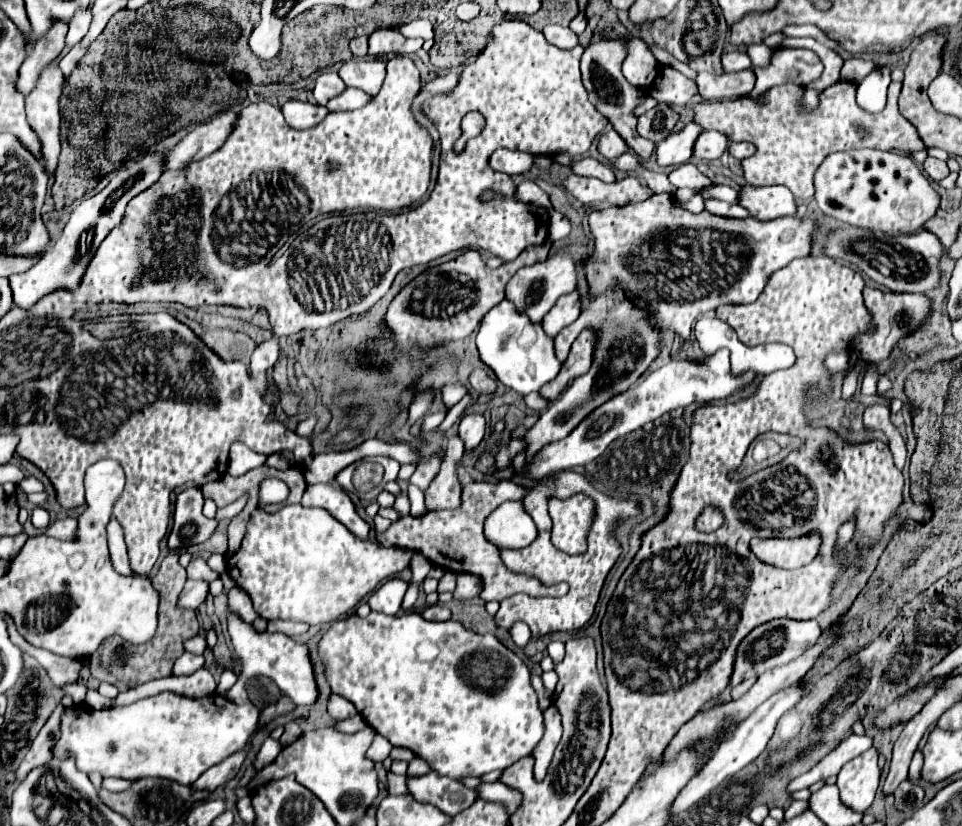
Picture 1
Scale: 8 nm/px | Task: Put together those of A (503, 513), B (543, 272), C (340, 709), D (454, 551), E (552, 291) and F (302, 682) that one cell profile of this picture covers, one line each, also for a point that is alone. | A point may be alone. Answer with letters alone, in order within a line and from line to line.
A
B E
C
D
F

